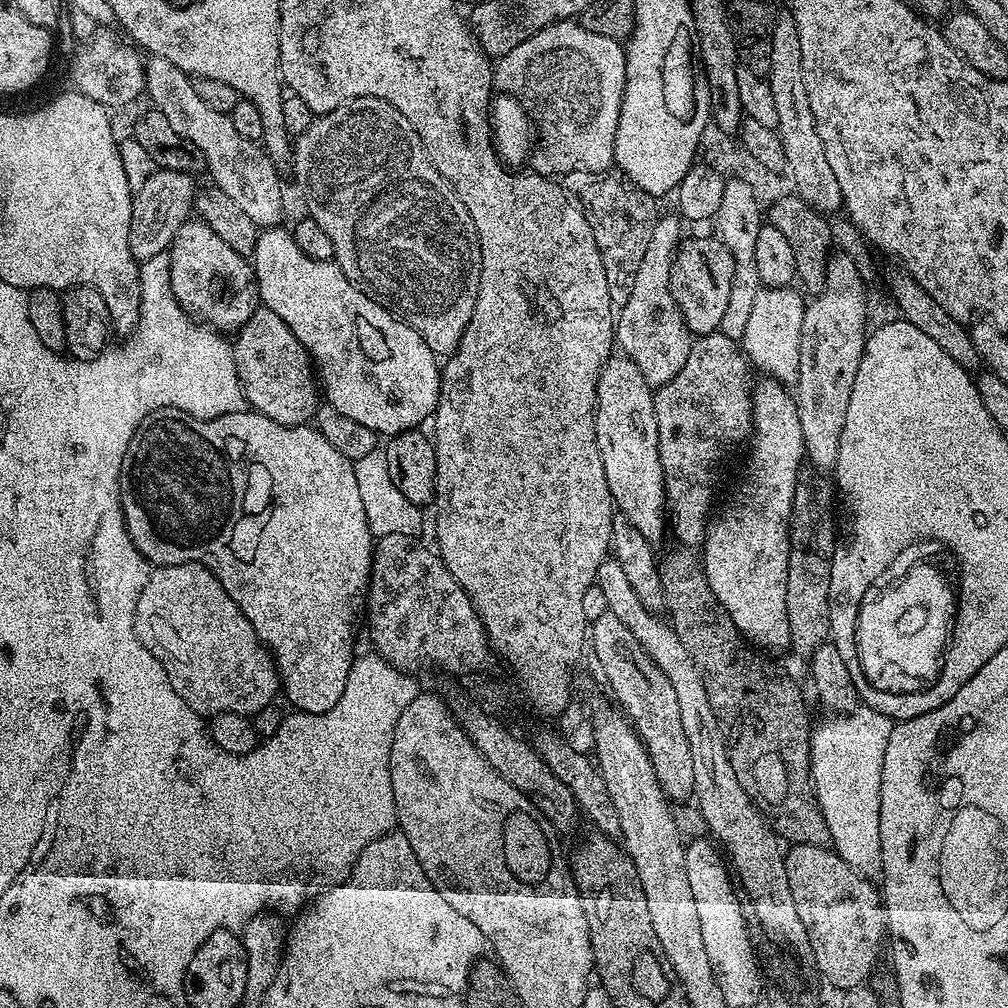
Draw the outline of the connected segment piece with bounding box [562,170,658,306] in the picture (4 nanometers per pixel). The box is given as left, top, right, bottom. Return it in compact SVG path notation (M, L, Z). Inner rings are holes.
M619 170L570 172L563 179L564 191L579 204L586 222L590 222L594 242L602 254L602 266L606 270L613 305L625 304L630 298L630 290L634 290L634 274L638 274L638 265L646 255L650 234L654 234L658 219L657 197L634 186L634 182L630 182L630 178Z

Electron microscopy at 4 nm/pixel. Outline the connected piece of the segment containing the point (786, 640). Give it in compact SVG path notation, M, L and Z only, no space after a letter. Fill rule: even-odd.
M757 379L752 389L752 461L748 464L748 473L733 490L732 497L721 508L719 505L709 519L708 528L704 531L702 563L710 590L714 590L714 598L722 602L744 639L757 649L773 654L787 653L792 647L790 622L786 614L786 574L788 555L792 549L792 543L788 540L788 523L792 520L794 490L801 479L800 463L803 465L806 457L795 395L779 380L764 379L768 380Z

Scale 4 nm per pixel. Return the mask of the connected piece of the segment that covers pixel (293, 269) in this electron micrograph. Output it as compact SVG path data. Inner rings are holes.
M277 226L263 229L257 235L250 263L256 273L259 303L274 310L274 314L294 330L294 338L302 342L318 369L323 399L332 404L334 410L346 414L346 418L354 418L354 422L362 422L362 426L370 426L370 430L377 434L384 435L385 432L388 438L398 432L419 429L420 423L435 413L442 371L436 353L422 342L418 330L355 288L335 262L306 258L306 254L298 250L298 242L294 242L291 231Z

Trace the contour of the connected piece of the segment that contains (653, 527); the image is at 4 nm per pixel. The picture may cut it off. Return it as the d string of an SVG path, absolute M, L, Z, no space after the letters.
M612 354L602 366L600 377L596 383L596 441L602 454L602 466L606 470L606 486L610 486L613 505L619 515L630 518L642 538L659 542L666 536L666 490L662 462L658 458L658 418L654 414L652 385L642 378L642 370L634 366L634 362L623 354Z

